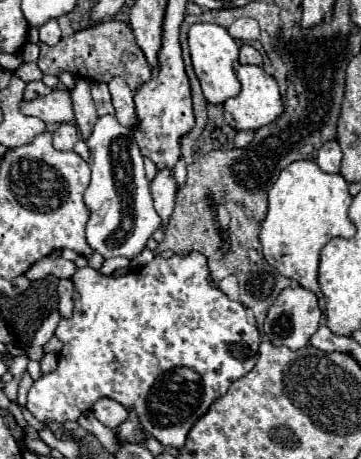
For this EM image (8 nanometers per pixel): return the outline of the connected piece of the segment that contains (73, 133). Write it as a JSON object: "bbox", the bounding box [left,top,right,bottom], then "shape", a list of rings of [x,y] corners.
{"bbox":[53,123,79,151],"shape":[[[61,123],[53,131],[53,147],[61,151],[71,151],[73,145],[79,141],[79,131],[75,123]]]}

